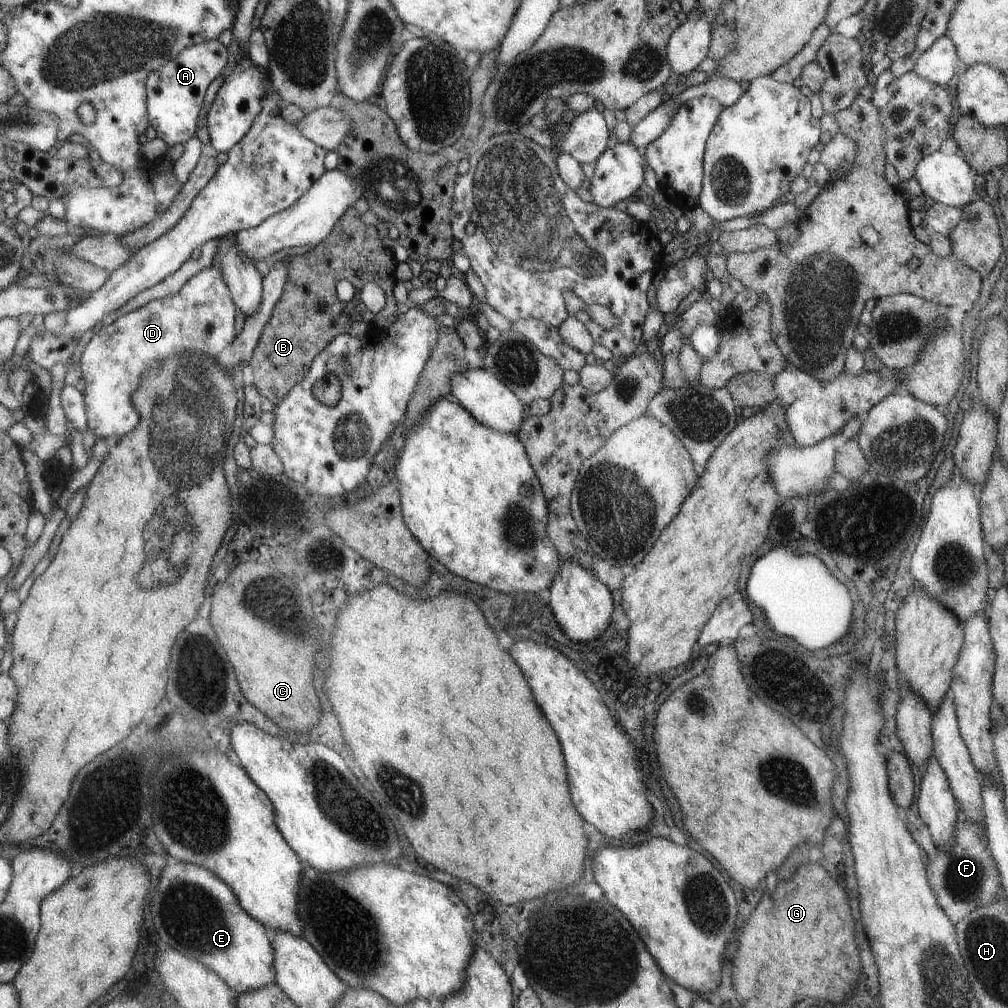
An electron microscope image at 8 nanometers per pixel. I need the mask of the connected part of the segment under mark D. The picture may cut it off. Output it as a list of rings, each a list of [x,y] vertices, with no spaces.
[[[211,265],[191,276],[177,294],[151,300],[120,316],[93,336],[80,361],[86,382],[83,394],[89,427],[97,438],[116,441],[134,432],[140,414],[134,408],[132,396],[146,373],[157,375],[162,363],[174,355],[215,359],[225,346],[232,343],[236,306],[233,306],[227,288],[220,268]]]

